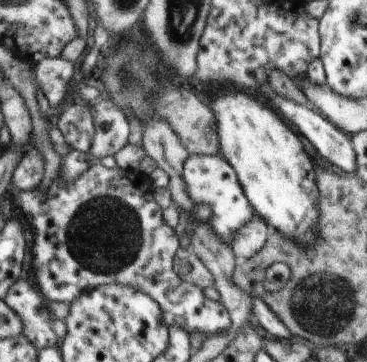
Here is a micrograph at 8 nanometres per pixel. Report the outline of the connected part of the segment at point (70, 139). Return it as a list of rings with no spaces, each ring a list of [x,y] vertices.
[[[71,104],[58,117],[57,128],[73,150],[87,153],[94,136],[92,115],[86,105]]]

